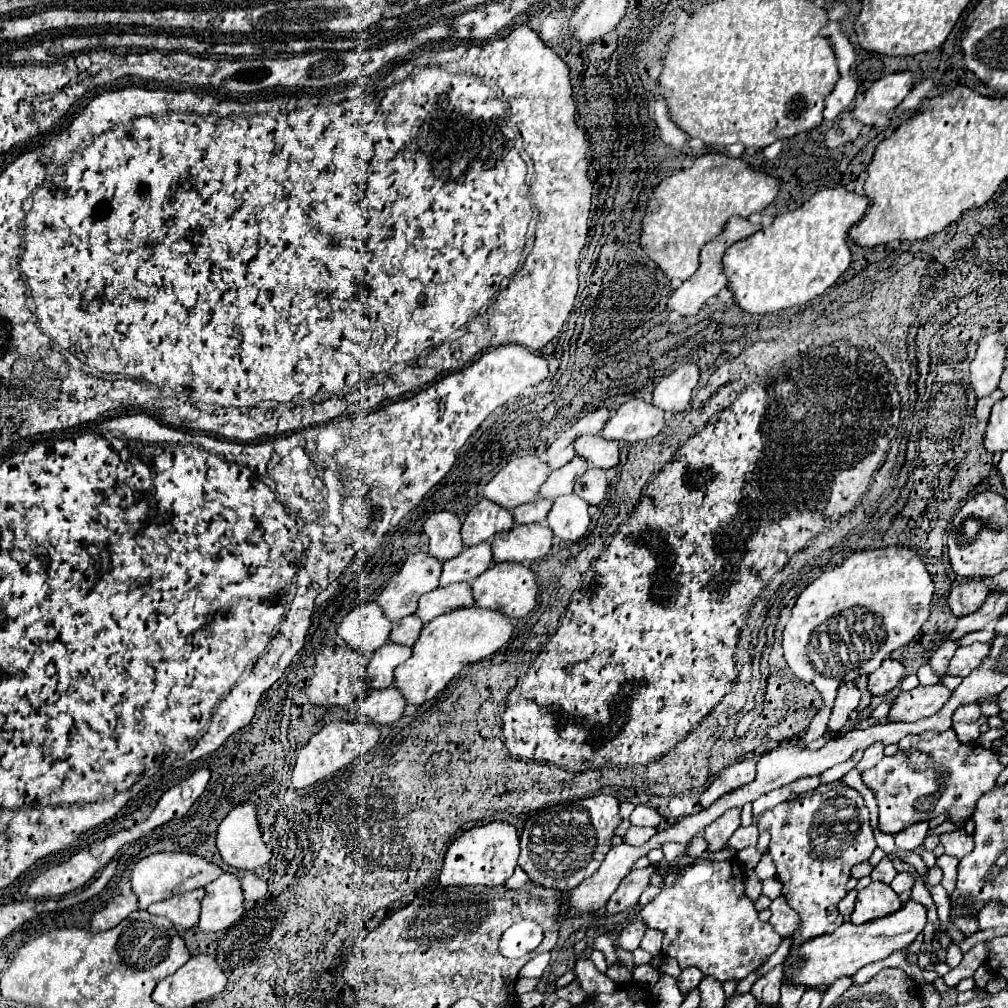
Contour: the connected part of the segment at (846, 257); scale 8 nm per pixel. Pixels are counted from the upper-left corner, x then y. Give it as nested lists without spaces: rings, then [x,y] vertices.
[[[845,187],[823,189],[823,191],[817,191],[801,207],[775,217],[771,225],[731,245],[723,257],[723,269],[729,277],[727,287],[733,291],[737,305],[749,313],[771,313],[793,305],[803,305],[819,297],[849,267],[851,251],[847,247],[847,235],[849,235],[849,229],[865,215],[867,207],[869,207],[869,199],[863,193],[847,191]]]

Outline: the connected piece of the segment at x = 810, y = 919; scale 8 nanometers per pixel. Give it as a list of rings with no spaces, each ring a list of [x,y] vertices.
[[[835,781],[821,784],[811,793],[799,795],[791,801],[779,803],[773,809],[763,811],[763,815],[759,817],[759,833],[763,833],[763,831],[771,833],[769,855],[773,857],[773,863],[777,867],[777,879],[783,883],[783,897],[799,913],[799,927],[793,933],[793,945],[791,945],[791,951],[795,951],[795,947],[799,947],[799,943],[805,943],[807,939],[815,939],[819,935],[831,933],[843,923],[837,903],[847,893],[845,885],[851,879],[851,867],[867,861],[871,857],[873,849],[877,847],[871,825],[869,825],[869,811],[865,807],[865,801],[859,795],[859,791],[845,785],[843,781]]]

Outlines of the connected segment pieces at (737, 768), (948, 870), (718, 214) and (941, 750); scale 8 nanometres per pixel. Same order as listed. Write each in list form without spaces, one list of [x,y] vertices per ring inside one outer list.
[[[745,759],[741,763],[729,765],[721,771],[721,775],[701,793],[701,807],[709,807],[715,799],[719,799],[723,793],[733,791],[745,783],[751,783],[755,779],[755,761],[753,759]]]
[[[941,855],[937,857],[937,865],[943,869],[943,881],[941,885],[945,887],[945,891],[951,895],[955,889],[955,877],[957,877],[957,859],[949,857],[949,855]]]
[[[707,153],[695,159],[693,167],[683,169],[659,183],[643,217],[641,245],[645,253],[665,271],[669,279],[689,279],[699,267],[699,251],[707,239],[715,239],[731,215],[749,217],[761,213],[779,193],[781,181],[773,175],[755,171],[743,159],[723,153]]]
[[[947,729],[943,733],[927,731],[921,735],[907,735],[901,739],[901,743],[897,747],[899,749],[893,757],[881,759],[877,767],[867,769],[861,775],[863,783],[875,793],[875,799],[879,805],[879,827],[881,827],[881,831],[891,833],[891,835],[907,829],[909,825],[913,825],[917,821],[931,821],[931,819],[939,817],[941,813],[947,815],[953,825],[963,827],[969,821],[969,817],[973,815],[977,799],[995,787],[997,777],[1005,769],[997,761],[997,753],[983,749],[975,743],[961,743],[953,729]]]

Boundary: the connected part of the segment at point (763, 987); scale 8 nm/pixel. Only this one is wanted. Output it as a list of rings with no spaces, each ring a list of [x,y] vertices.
[[[777,965],[773,967],[769,973],[765,973],[761,979],[755,981],[755,985],[751,987],[751,993],[767,1003],[767,1005],[773,1005],[779,1001],[779,987],[781,987],[781,981],[783,981],[783,965]]]

